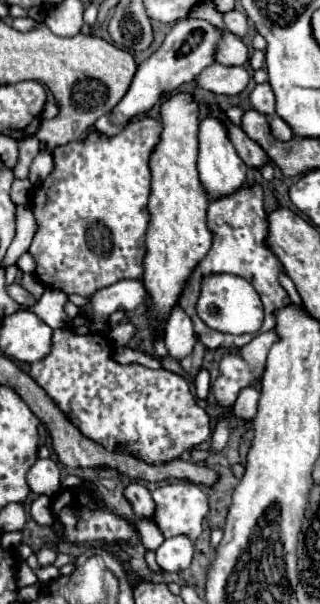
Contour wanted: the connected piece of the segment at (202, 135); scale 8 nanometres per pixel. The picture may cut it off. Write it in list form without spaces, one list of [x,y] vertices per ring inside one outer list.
[[[206,117],[200,122],[198,132],[198,173],[200,181],[210,197],[222,197],[232,191],[236,191],[240,185],[246,183],[246,173],[248,167],[246,163],[238,157],[228,133],[226,133],[226,123],[220,117]]]

